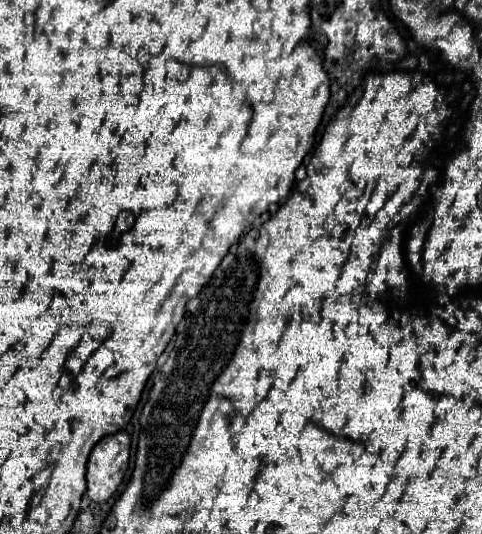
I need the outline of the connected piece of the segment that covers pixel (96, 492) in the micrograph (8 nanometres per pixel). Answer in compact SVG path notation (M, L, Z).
M117 431L93 447L87 463L87 495L93 501L107 501L121 485L129 467L129 445L129 435Z

